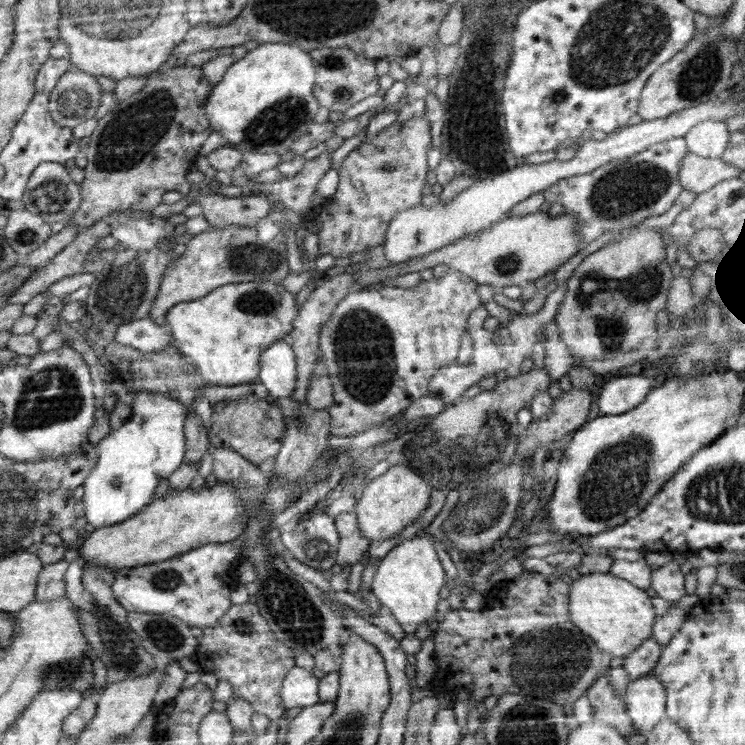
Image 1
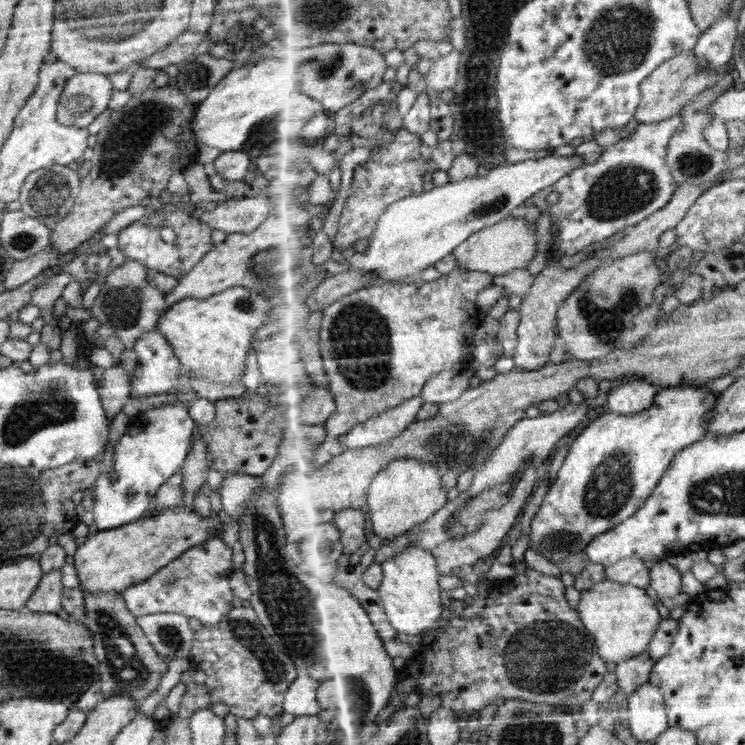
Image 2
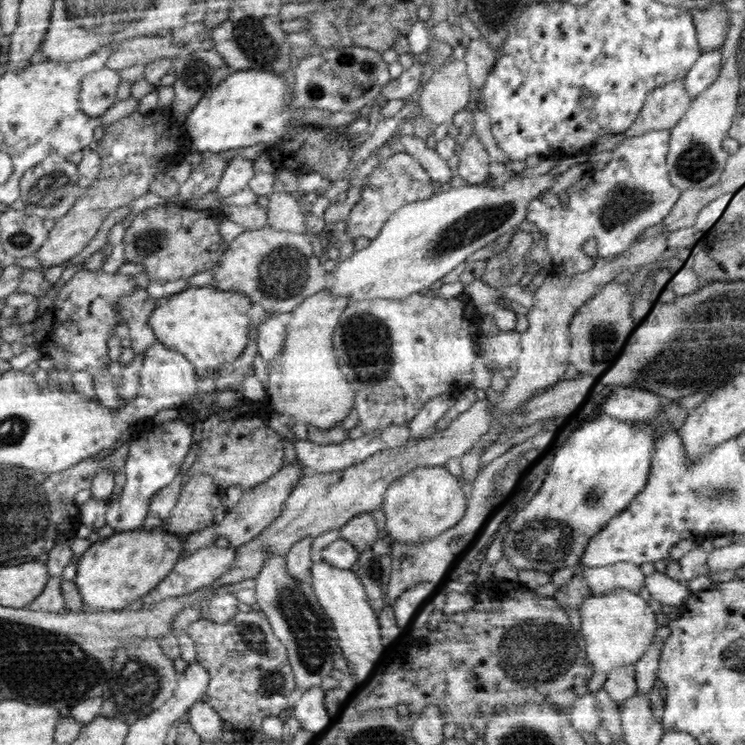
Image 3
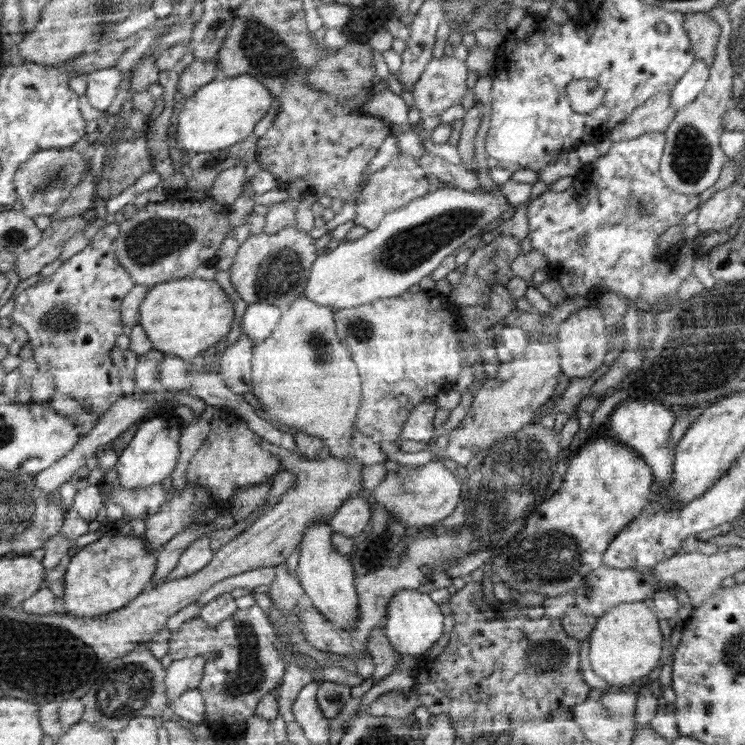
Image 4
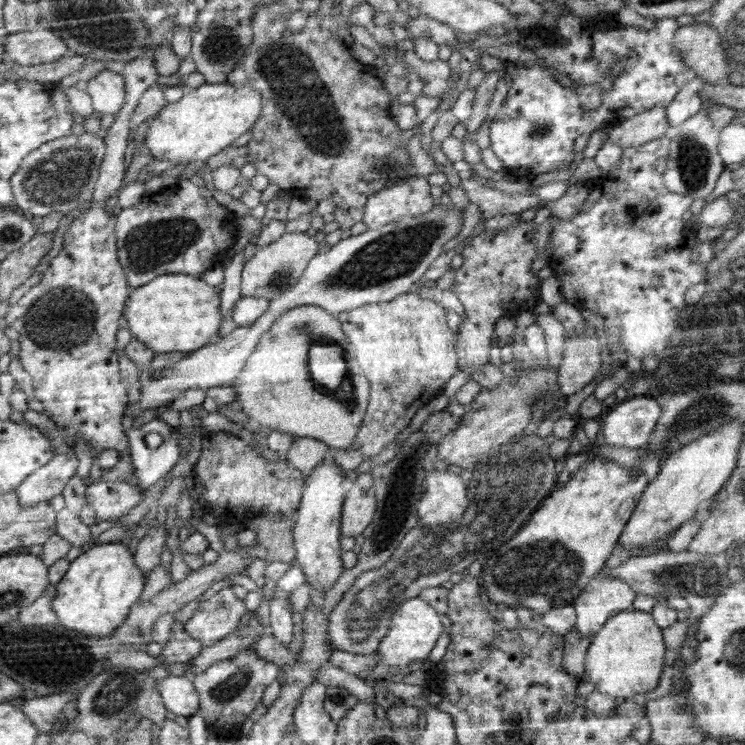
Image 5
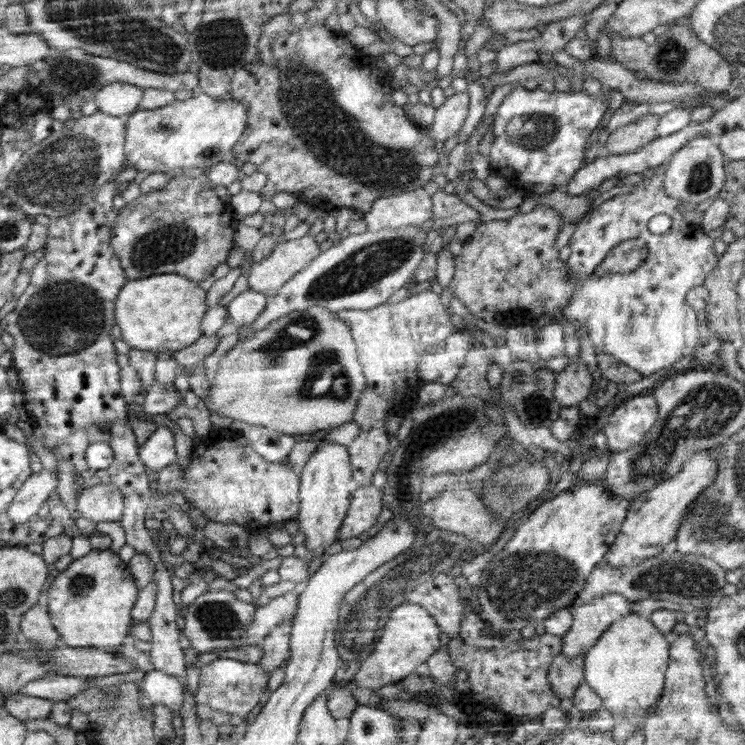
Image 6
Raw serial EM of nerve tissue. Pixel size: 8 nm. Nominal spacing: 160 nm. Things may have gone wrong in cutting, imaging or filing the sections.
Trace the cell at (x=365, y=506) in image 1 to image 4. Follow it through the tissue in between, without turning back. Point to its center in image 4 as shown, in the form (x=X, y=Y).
(x=419, y=496)

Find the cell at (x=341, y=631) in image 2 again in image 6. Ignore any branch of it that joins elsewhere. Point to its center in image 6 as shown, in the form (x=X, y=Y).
(x=325, y=488)

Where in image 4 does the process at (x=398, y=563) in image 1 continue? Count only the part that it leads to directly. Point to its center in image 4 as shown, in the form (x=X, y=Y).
(x=415, y=623)

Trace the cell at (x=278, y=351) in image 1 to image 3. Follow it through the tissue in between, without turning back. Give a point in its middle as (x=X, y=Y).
(x=271, y=336)

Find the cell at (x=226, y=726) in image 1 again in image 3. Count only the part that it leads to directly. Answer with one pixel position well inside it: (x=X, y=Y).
(x=205, y=722)

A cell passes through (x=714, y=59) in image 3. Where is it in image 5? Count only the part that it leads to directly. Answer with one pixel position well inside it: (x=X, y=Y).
(x=688, y=102)

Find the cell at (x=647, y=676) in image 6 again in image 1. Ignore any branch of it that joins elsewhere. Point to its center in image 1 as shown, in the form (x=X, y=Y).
(x=620, y=617)

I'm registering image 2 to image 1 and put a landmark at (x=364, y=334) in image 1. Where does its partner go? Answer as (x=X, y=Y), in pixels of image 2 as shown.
(x=364, y=331)

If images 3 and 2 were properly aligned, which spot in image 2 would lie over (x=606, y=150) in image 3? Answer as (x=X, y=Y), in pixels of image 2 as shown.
(x=601, y=143)

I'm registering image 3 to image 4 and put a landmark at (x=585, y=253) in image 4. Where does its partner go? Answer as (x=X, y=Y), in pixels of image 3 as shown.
(x=591, y=258)

